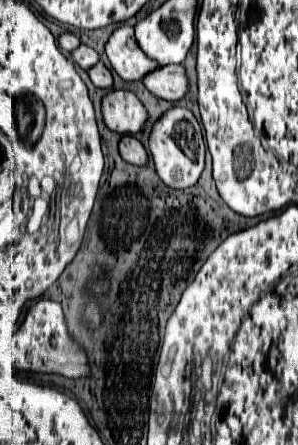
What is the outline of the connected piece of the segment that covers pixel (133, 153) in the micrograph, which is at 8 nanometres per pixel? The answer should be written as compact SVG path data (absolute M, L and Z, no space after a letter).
M123 136L119 142L119 152L125 162L131 162L135 166L147 164L147 150L135 136Z

